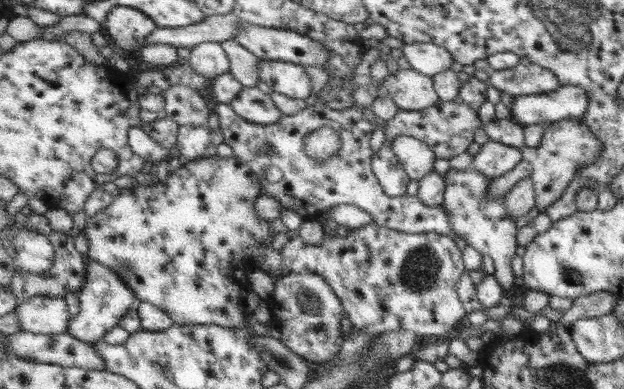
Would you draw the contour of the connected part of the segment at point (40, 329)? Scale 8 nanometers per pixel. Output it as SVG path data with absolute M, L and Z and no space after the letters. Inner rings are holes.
M38 296L23 301L16 314L26 331L44 335L66 334L70 331L73 316L65 297Z

